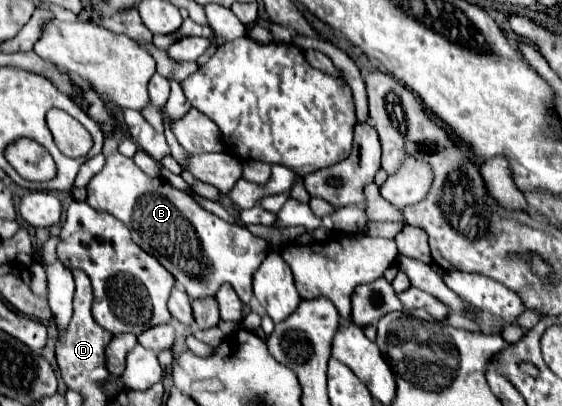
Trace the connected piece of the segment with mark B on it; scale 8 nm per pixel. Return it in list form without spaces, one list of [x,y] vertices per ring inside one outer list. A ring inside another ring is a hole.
[[[122,126],[114,128],[110,136],[106,136],[104,156],[106,164],[102,172],[98,172],[88,184],[86,202],[96,208],[118,216],[130,230],[134,242],[150,252],[166,270],[170,270],[178,284],[188,292],[190,298],[206,298],[218,292],[218,288],[228,282],[240,296],[244,304],[252,300],[252,280],[254,272],[262,264],[268,252],[268,242],[264,238],[254,236],[246,226],[236,222],[226,222],[216,214],[204,210],[192,196],[174,186],[166,184],[162,178],[150,178],[144,174],[132,158],[126,158],[118,152],[118,144],[124,140]],[[188,258],[196,258],[198,262],[204,258],[206,272],[192,276],[184,270]]]

